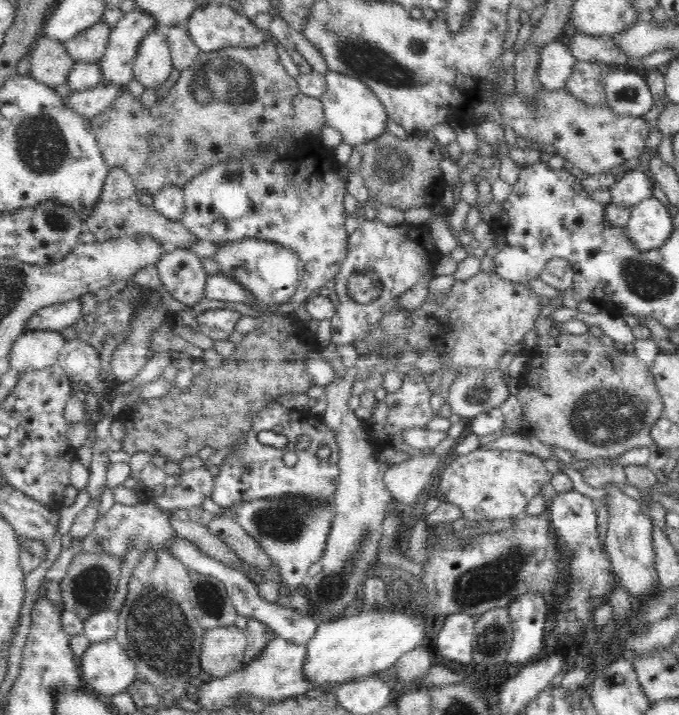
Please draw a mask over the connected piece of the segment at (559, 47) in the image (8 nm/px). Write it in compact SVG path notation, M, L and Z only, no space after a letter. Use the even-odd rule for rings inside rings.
M563 39L547 43L540 50L540 60L538 60L541 86L550 90L565 88L564 84L570 78L574 64L578 61Z

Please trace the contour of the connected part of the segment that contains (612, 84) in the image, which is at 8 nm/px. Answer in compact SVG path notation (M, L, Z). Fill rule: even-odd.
M608 71L601 76L606 107L616 115L641 117L652 110L654 98L644 77L634 72Z

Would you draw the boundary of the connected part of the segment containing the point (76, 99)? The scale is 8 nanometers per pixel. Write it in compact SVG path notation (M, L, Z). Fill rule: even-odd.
M98 85L82 91L76 91L70 97L65 98L65 104L77 114L92 118L117 100L122 90L127 90L126 85Z

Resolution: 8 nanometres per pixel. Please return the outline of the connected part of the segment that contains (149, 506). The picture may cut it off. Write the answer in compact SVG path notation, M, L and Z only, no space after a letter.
M140 502L136 506L124 506L115 503L102 518L98 518L92 532L82 540L71 540L70 547L62 549L60 555L46 571L46 576L40 584L39 592L46 594L46 585L49 582L60 583L66 577L66 570L74 556L82 552L105 552L114 558L126 558L126 552L136 546L139 549L162 548L176 540L176 531L171 526L168 512L152 503Z

